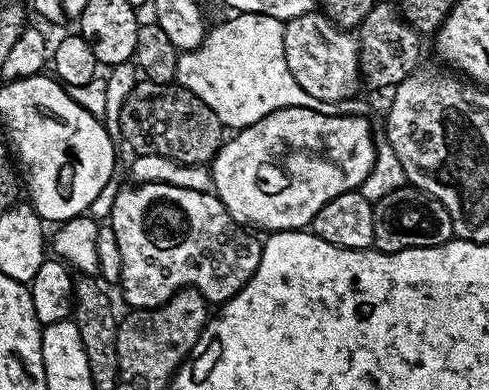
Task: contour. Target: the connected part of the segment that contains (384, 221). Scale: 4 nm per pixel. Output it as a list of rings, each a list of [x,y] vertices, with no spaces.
[[[405,184],[390,196],[372,203],[374,212],[374,240],[372,246],[384,254],[402,252],[410,248],[434,248],[453,241],[450,212],[434,196],[425,190],[418,190],[411,184]]]

